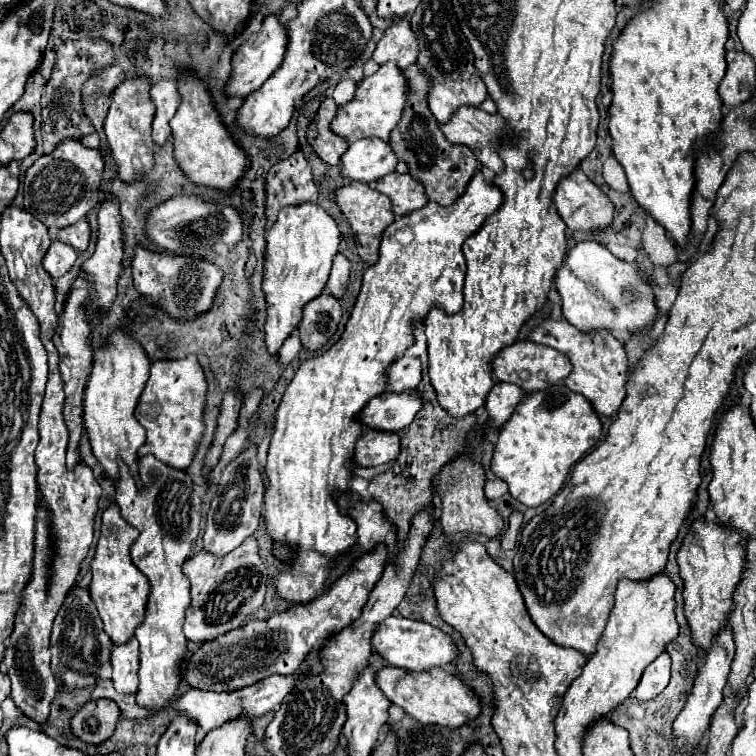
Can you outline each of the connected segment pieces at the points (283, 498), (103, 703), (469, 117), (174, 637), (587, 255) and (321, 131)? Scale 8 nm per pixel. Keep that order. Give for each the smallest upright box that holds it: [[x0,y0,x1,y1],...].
[[265,172,503,604],[71,700,119,744],[439,106,509,174],[115,456,201,708],[555,242,655,334],[307,98,347,164]]

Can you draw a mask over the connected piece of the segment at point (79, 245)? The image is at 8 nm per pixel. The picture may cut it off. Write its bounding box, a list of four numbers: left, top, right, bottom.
[57,220,91,252]

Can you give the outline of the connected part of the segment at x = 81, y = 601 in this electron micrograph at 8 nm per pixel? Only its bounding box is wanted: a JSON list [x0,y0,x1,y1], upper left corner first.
[51,588,111,688]

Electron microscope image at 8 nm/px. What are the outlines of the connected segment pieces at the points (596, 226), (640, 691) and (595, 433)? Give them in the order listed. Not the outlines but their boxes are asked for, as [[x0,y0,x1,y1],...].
[[553,168,613,232],[633,652,671,702],[491,384,601,506]]

